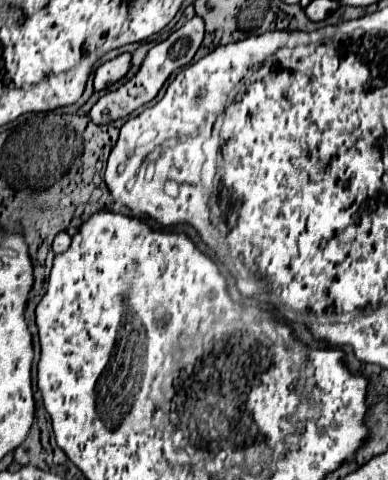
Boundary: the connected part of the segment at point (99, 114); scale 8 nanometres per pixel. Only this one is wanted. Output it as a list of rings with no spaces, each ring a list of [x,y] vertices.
[[[192,17],[192,19],[186,21],[178,31],[174,31],[168,39],[160,41],[158,45],[154,45],[154,47],[148,51],[148,55],[144,57],[144,61],[142,61],[138,73],[136,73],[132,79],[128,79],[128,81],[126,81],[122,87],[118,87],[116,91],[110,91],[110,93],[106,93],[104,97],[98,99],[98,103],[90,109],[92,121],[98,123],[98,125],[110,123],[110,121],[116,121],[116,119],[120,119],[120,117],[130,115],[130,113],[132,113],[134,109],[138,109],[140,105],[150,103],[150,101],[156,97],[156,93],[162,89],[164,81],[172,75],[172,71],[182,69],[182,67],[186,67],[186,65],[192,61],[192,57],[194,57],[194,53],[198,51],[202,39],[204,39],[204,21],[202,21],[200,17]]]

